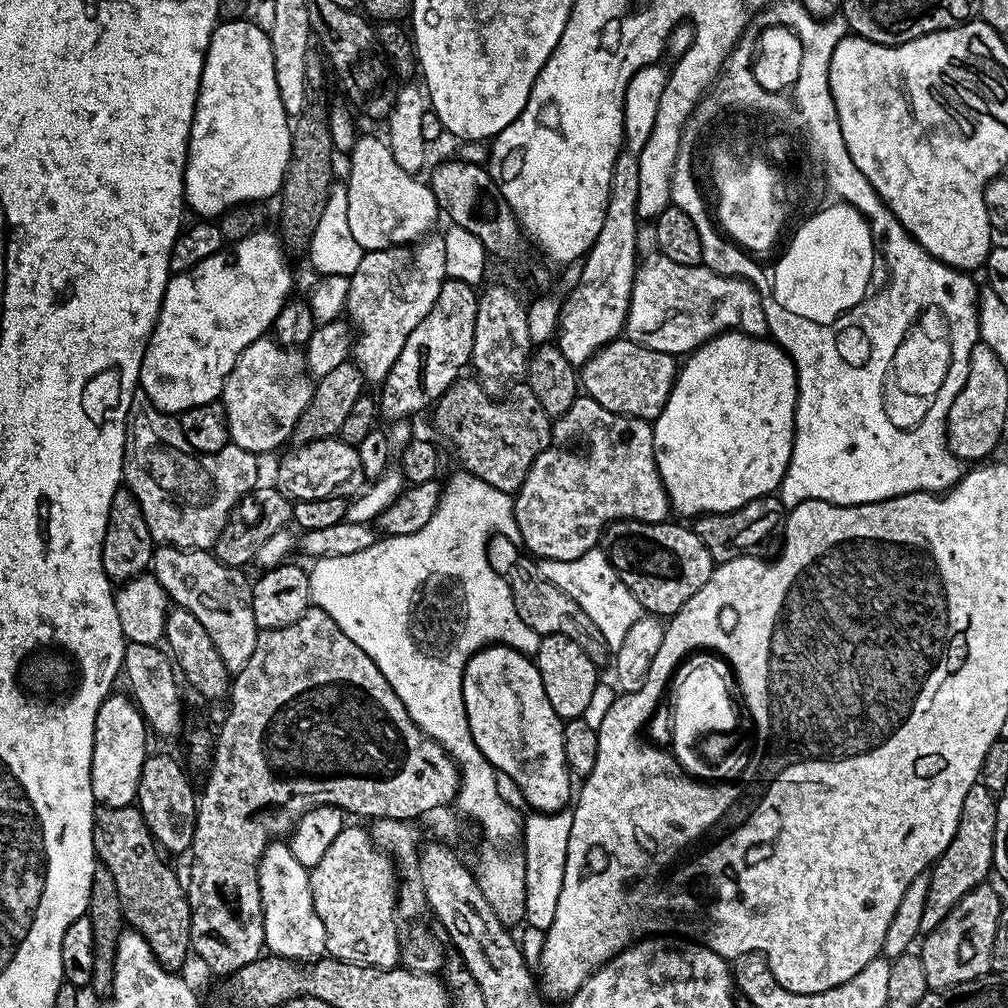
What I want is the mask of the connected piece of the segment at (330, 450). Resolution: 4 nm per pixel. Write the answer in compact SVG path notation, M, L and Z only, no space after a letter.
M339 438L311 440L308 444L293 447L293 452L280 464L276 472L275 487L293 501L313 500L337 495L348 484L352 494L365 487L364 471L359 451Z

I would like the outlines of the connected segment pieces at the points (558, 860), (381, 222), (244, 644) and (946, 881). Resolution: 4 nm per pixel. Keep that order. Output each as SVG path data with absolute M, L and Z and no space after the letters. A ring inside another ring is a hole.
M529 813L524 821L524 849L526 850L526 890L524 891L524 922L526 926L547 931L554 920L555 907L562 888L568 857L568 828L571 813Z
M370 134L359 135L348 155L350 170L347 190L347 222L350 234L364 251L394 248L400 244L415 243L429 235L440 211L432 188L413 173L402 170L395 162L387 141Z
M160 546L153 551L150 565L155 576L168 594L173 605L185 608L198 618L213 639L226 670L231 674L241 672L254 654L258 629L254 622L252 584L239 568L231 568L211 551L202 548L174 548Z
M977 782L966 794L962 802L962 814L958 818L958 830L946 846L940 859L930 869L930 890L926 894L926 906L922 909L921 933L932 932L974 890L985 883L993 871L992 855L994 854L994 830L996 829L997 797L986 786Z

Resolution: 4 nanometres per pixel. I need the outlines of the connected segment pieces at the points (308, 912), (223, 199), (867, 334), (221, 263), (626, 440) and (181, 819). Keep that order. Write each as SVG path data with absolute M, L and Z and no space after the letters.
M269 843L256 870L264 911L264 943L273 956L297 962L315 962L326 952L326 926L314 910L309 869L294 858L287 843Z
M248 18L238 20L224 20L217 23L212 32L208 53L204 59L204 69L200 79L200 93L196 99L196 109L192 115L192 125L188 135L188 161L184 167L184 199L187 207L193 208L201 218L219 218L239 204L253 202L268 202L275 197L284 185L284 175L288 169L288 163L292 157L292 124L286 114L282 98L278 94L278 78L274 76L274 50L267 31L256 24L251 24Z
M822 44L804 48L796 110L788 120L787 139L774 152L778 156L790 156L790 162L798 166L802 162L800 138L806 138L810 132L824 146L834 194L843 203L860 204L867 224L876 224L876 236L884 240L889 276L884 292L869 295L829 324L791 315L771 304L767 290L760 290L768 336L784 349L796 368L796 436L792 439L788 473L778 489L780 500L788 510L807 500L876 504L911 492L943 494L953 488L962 475L962 462L948 449L945 421L931 420L917 437L899 436L888 420L882 419L882 378L899 344L925 309L940 309L949 326L954 356L952 381L946 391L949 401L958 398L962 386L966 386L970 354L980 340L978 285L968 277L971 275L931 256L898 222L874 186L866 182L866 174L854 166L854 158L850 158L850 150L842 142L842 126L838 126L838 110L830 94L828 71L834 50L829 53L826 48Z
M261 230L250 234L246 238L235 241L231 246L225 247L218 254L214 254L210 258L206 258L206 262L198 262L198 266L194 266L188 272L177 272L171 277L164 291L164 301L160 307L160 313L156 319L156 325L152 331L152 337L148 340L148 345L144 351L144 357L140 363L140 383L143 395L147 396L148 403L153 404L159 412L165 414L179 414L190 410L194 406L202 406L203 404L215 404L221 399L224 391L224 383L230 374L230 370L234 370L236 360L242 354L242 350L246 350L246 346L250 346L254 341L261 339L265 335L264 332L275 325L278 314L282 310L282 306L287 304L292 292L292 272L288 269L288 260L284 257L285 249L282 247L282 241L275 231Z
M577 395L574 406L566 414L552 420L553 437L584 436L585 448L575 452L572 448L550 446L526 474L522 486L514 493L516 531L524 539L523 547L540 560L573 560L582 558L591 548L597 547L604 529L615 520L641 520L643 524L662 524L669 519L670 505L662 478L658 474L654 454L652 424L642 418L619 416L606 406L598 406L594 398Z
M149 754L144 760L142 778L138 782L136 791L135 803L144 816L146 826L152 831L157 845L165 853L187 853L191 849L194 838L198 792L197 789L192 789L192 784L184 773L185 765L181 764L172 756Z

